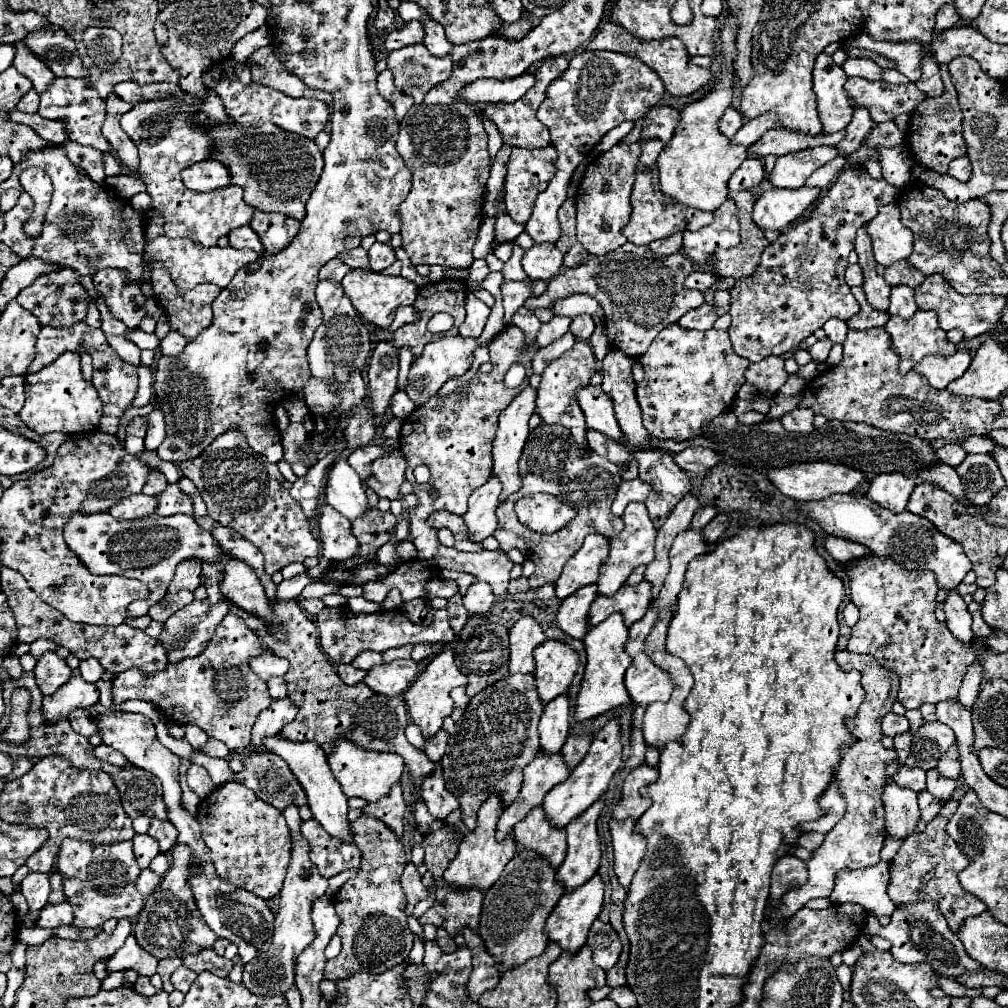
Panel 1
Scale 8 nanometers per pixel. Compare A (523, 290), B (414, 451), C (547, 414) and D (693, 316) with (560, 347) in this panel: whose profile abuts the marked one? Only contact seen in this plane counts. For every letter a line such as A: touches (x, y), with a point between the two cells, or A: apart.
A: apart
B: touches (532, 359)
C: touches (559, 357)
D: apart

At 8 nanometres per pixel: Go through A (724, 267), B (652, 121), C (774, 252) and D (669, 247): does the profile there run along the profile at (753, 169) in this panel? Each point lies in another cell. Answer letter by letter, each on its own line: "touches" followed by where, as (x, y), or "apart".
A: touches (739, 191)
B: apart
C: apart
D: apart

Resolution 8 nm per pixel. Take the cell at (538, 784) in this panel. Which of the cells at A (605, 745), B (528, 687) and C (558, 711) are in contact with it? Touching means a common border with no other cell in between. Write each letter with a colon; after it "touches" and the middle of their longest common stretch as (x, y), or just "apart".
A: touches (552, 786)
B: touches (522, 778)
C: touches (549, 752)

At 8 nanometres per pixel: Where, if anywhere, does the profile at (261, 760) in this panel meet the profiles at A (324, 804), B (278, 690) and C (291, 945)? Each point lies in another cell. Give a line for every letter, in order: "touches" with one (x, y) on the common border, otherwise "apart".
A: touches (293, 774)
B: apart
C: touches (290, 804)

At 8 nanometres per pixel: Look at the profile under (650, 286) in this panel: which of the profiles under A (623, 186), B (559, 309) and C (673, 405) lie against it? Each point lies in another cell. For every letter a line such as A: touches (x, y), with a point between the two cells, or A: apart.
A: touches (608, 252)
B: touches (578, 293)
C: touches (655, 337)

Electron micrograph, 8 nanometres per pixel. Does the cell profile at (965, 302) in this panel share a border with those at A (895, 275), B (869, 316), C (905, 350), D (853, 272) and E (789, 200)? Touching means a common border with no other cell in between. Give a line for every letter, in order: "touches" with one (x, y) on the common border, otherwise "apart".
A: touches (921, 284)
B: apart
C: touches (937, 318)
D: apart
E: apart

